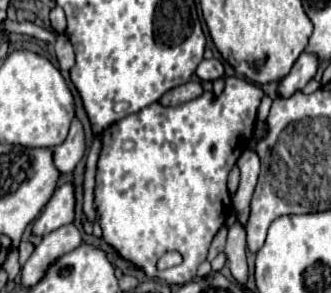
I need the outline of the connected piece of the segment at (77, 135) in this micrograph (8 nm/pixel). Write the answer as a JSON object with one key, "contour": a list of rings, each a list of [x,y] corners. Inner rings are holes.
{"contour":[[[73,119],[67,139],[53,149],[55,167],[61,173],[69,173],[83,159],[83,155],[85,155],[85,131],[83,131],[81,121]]]}

